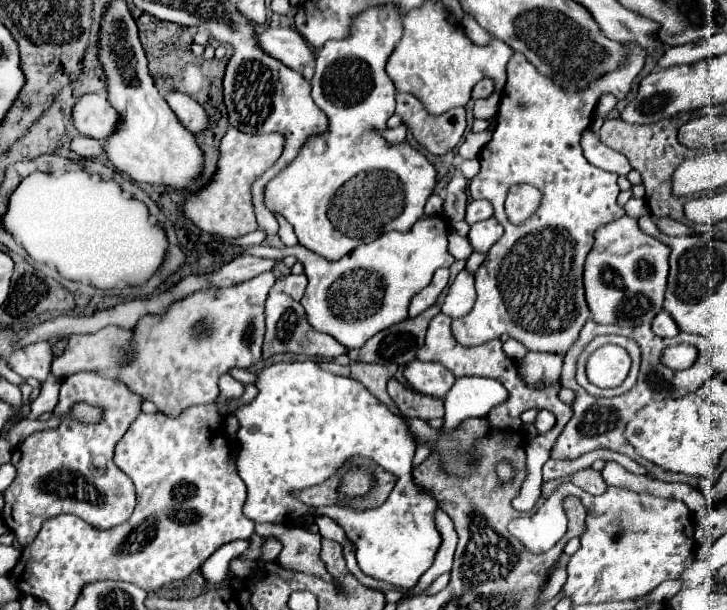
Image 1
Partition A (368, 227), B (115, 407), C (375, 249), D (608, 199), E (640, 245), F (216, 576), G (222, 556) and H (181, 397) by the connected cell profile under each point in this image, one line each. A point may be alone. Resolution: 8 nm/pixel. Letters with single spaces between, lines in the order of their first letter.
A
B
C
D
E
F G
H

